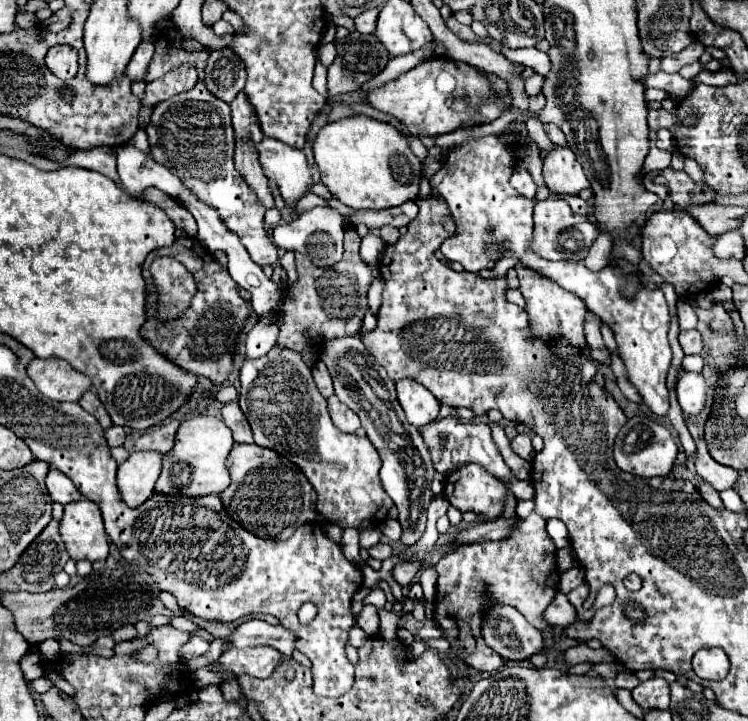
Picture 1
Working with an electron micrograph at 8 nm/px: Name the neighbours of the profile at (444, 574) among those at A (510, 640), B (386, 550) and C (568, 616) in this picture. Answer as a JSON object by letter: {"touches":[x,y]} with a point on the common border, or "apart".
{"A":{"touches":[485,642]},"B":"apart","C":{"touches":[545,609]}}

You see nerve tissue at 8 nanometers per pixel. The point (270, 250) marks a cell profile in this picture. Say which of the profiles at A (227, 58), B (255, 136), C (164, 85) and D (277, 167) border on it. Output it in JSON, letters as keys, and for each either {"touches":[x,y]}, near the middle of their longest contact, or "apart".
{"A":{"touches":[214,95]},"B":{"touches":[236,167]},"C":{"touches":[177,94]},"D":"apart"}

